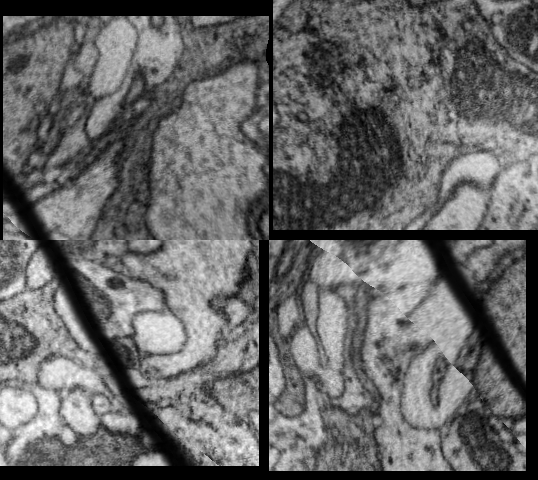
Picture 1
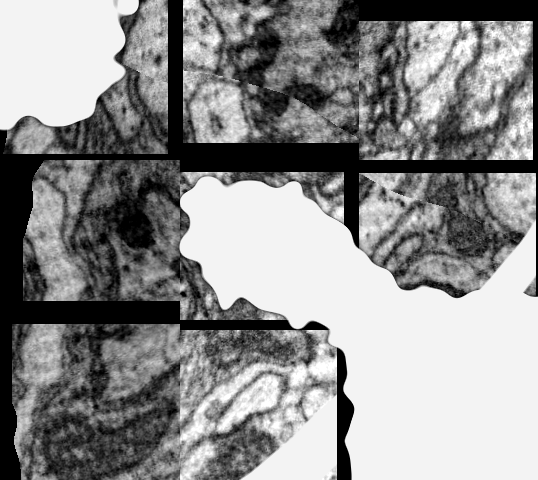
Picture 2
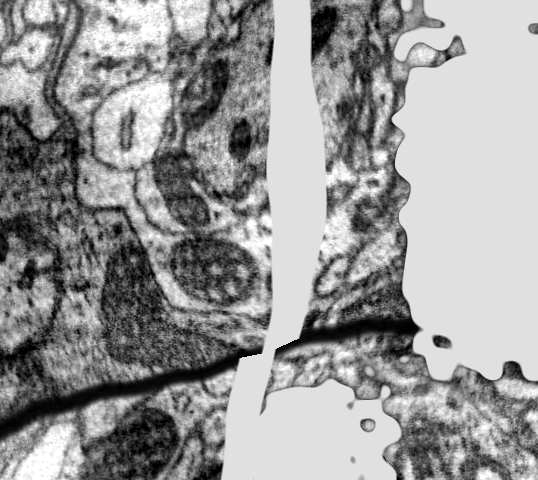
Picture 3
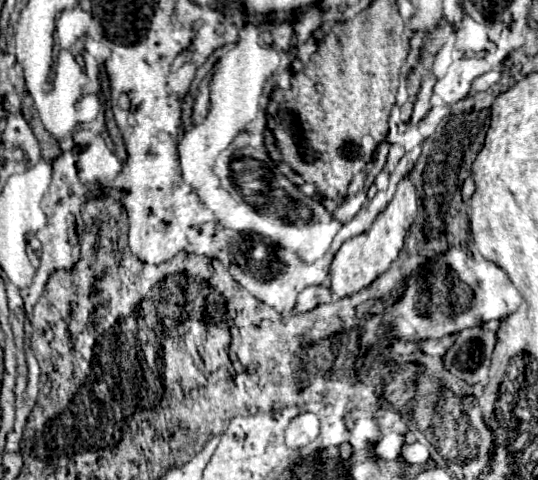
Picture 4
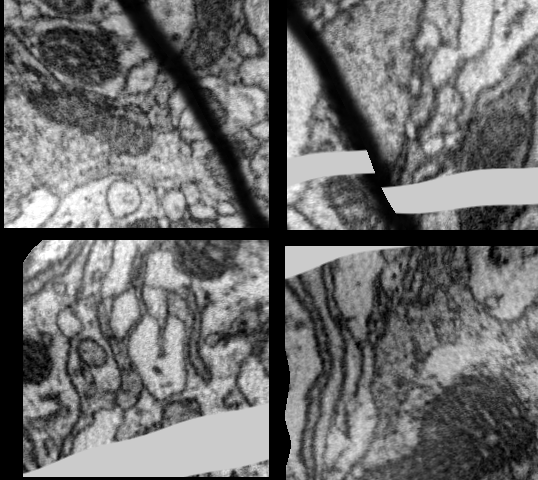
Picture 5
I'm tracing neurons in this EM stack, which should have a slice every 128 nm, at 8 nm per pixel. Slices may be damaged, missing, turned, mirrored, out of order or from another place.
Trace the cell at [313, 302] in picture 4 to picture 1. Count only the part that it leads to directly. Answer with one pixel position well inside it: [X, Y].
[39, 274]

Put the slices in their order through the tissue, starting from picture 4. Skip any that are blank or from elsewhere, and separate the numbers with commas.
4, 5, 1, 3, 2

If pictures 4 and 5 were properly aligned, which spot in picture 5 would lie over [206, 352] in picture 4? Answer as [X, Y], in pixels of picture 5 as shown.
[38, 145]

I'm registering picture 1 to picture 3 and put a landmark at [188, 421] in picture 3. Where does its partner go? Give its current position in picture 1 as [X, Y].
[529, 222]

